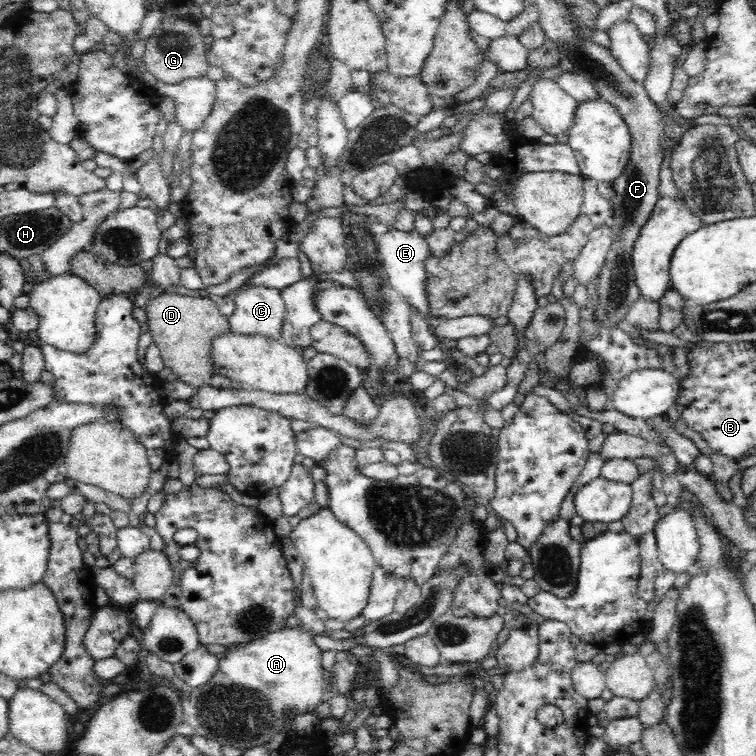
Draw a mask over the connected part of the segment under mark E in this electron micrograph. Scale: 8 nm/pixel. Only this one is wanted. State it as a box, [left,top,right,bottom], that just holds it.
[375,228,436,329]

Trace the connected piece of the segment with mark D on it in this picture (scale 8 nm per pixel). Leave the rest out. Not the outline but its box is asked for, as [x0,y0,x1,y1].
[144,293,230,388]

